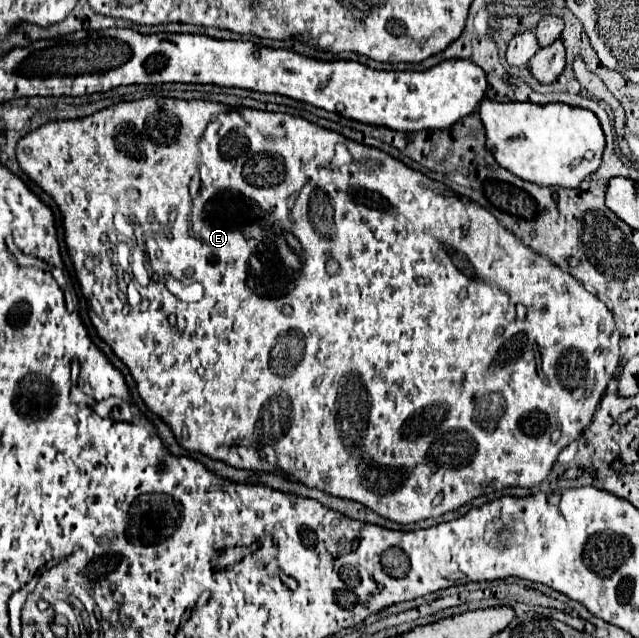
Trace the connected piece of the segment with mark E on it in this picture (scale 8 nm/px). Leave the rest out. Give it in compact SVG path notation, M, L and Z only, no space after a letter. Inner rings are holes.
M147 97L115 103L83 119L49 121L39 129L29 131L17 143L17 161L21 169L59 205L65 227L65 243L75 265L77 279L83 287L93 287L95 283L95 275L85 269L83 259L85 255L105 257L105 245L101 243L101 235L111 233L113 215L117 211L121 211L127 219L133 219L135 223L143 223L145 241L153 241L157 253L161 253L161 275L171 273L171 277L183 283L199 281L205 287L205 295L197 303L183 303L167 289L163 289L161 319L151 321L151 325L139 319L139 323L133 323L129 327L129 323L125 323L125 315L119 313L119 307L107 305L103 311L107 323L103 323L101 317L95 313L91 315L91 321L99 337L109 343L115 355L129 367L137 383L139 395L143 397L147 407L173 427L173 433L179 443L189 451L201 451L233 467L267 473L281 471L293 481L301 481L309 487L323 489L337 497L355 499L379 513L381 517L407 525L421 519L439 517L447 511L459 509L463 503L479 495L499 491L503 487L535 487L545 481L561 449L575 441L583 433L583 429L589 427L593 413L609 385L609 379L617 371L621 357L621 335L615 327L613 313L575 277L561 271L543 255L537 255L533 249L525 247L511 231L501 227L497 219L479 203L473 203L469 199L461 201L461 195L457 195L445 183L433 181L421 171L407 167L399 159L375 147L365 147L353 139L343 137L341 133L309 123L303 117L295 117L289 113L269 113L251 107L231 107L203 99L185 101ZM335 143L347 145L353 157L349 165L331 165ZM125 189L137 189L139 199L129 201L125 197ZM251 205L263 209L281 229L291 229L289 233L295 235L295 239L303 247L305 261L301 265L301 273L297 273L293 281L285 281L287 289L283 293L279 291L279 295L271 295L271 283L261 281L259 277L251 277L249 271L249 261L253 261L253 267L269 267L269 273L287 273L287 265L279 261L277 245L269 237L267 241L263 241L263 229L251 223ZM149 209L155 211L155 217L151 221L147 219ZM173 209L177 211L177 217L171 221L169 213ZM331 259L339 263L337 275L331 275L327 271L327 263ZM519 303L525 305L525 319L517 315Z

